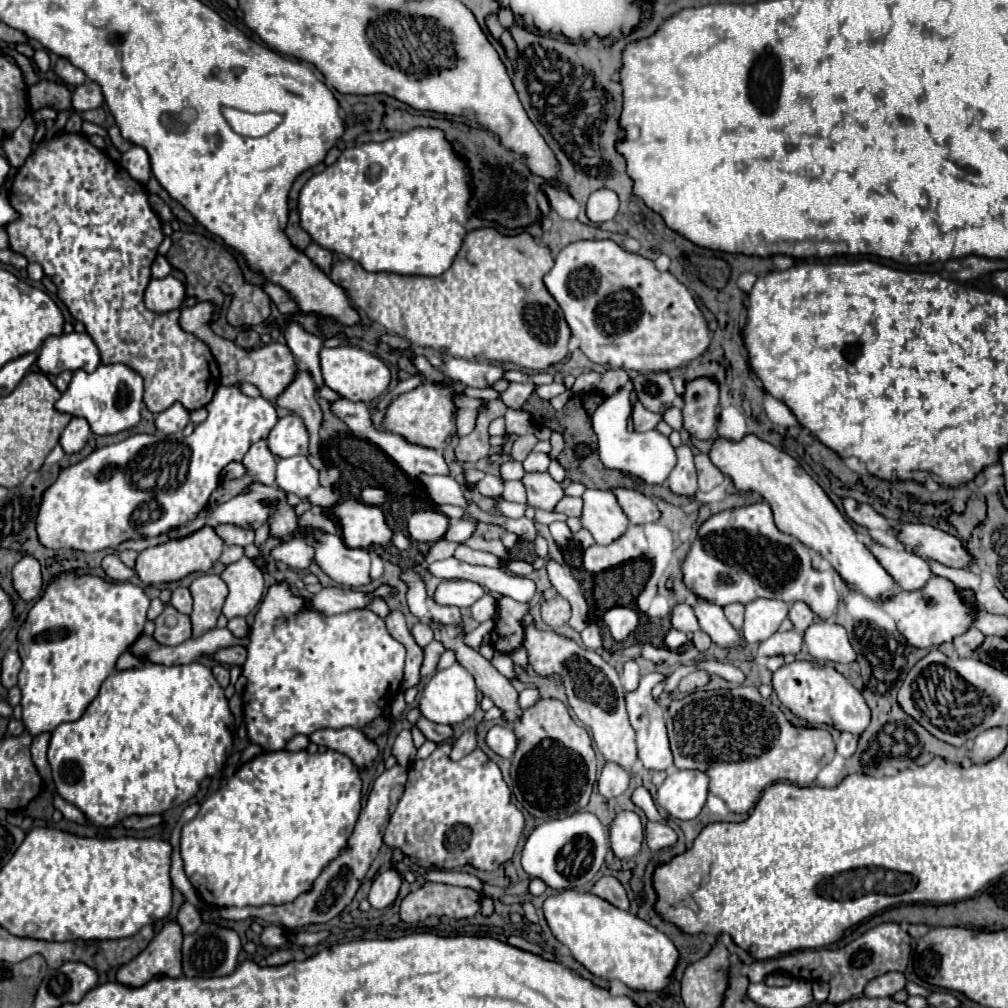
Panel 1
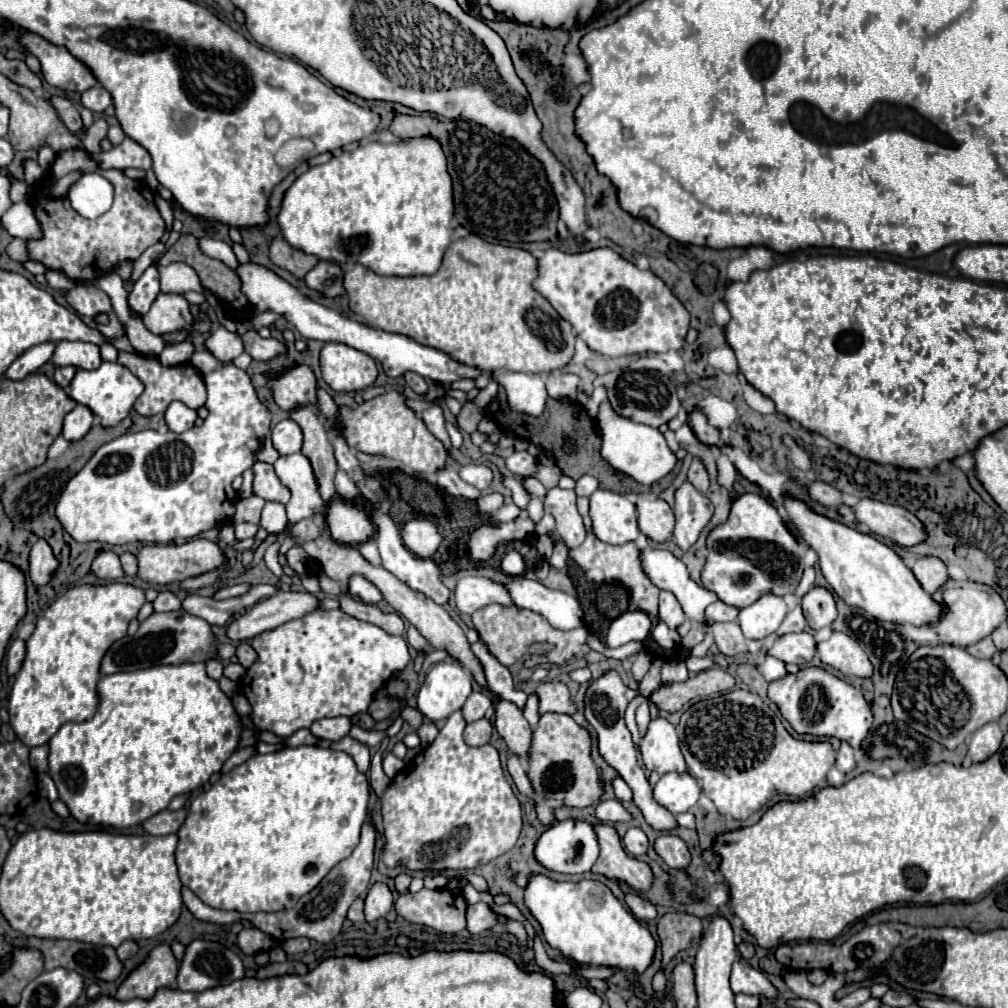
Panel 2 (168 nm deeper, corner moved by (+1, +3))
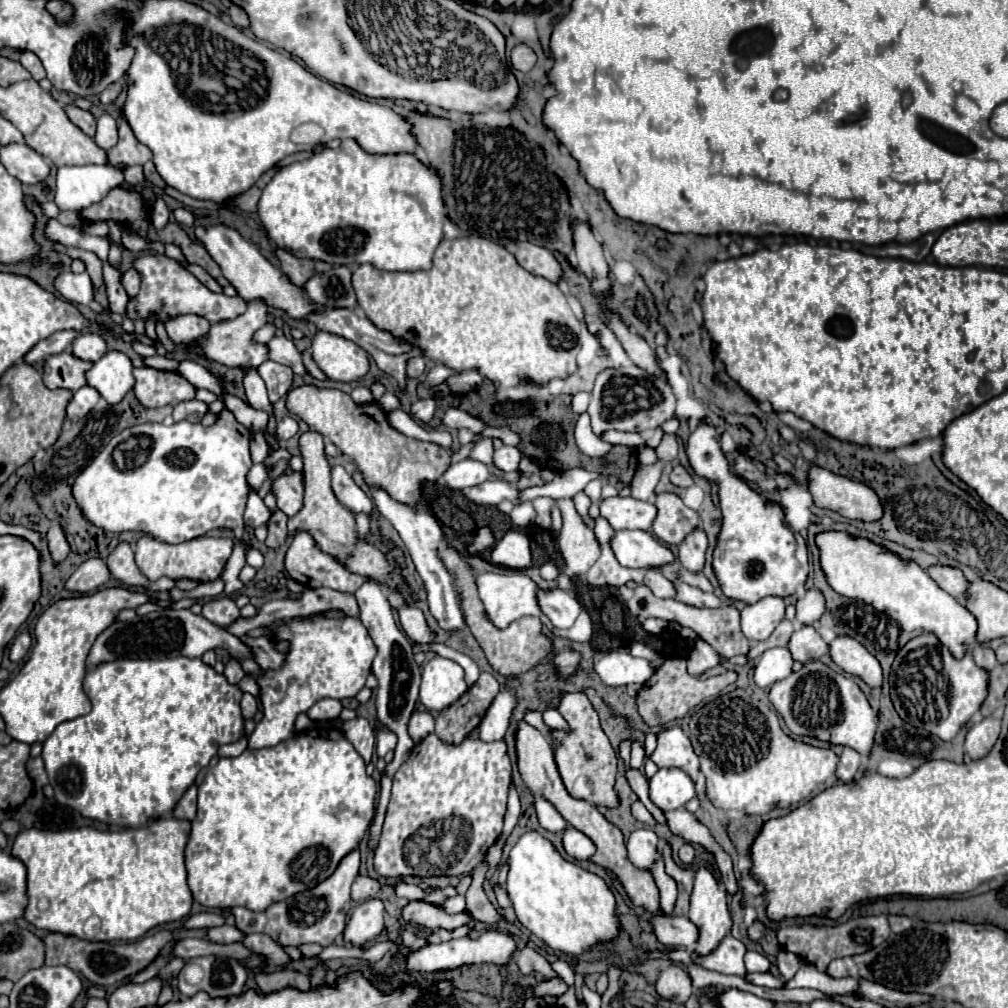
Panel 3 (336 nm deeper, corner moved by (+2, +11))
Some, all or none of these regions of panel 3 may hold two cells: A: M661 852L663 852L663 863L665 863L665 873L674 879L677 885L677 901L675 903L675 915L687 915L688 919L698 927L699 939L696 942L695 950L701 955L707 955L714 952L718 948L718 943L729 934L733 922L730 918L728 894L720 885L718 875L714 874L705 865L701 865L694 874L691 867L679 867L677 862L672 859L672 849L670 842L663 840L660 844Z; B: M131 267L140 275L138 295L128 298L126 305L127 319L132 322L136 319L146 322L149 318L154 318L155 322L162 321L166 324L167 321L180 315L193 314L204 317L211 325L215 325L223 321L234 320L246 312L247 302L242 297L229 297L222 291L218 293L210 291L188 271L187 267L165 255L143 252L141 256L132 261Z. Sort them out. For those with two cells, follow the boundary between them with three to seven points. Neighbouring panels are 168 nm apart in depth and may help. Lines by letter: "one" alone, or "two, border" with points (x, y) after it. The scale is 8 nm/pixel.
A: two, border (695, 874), (689, 894), (687, 914)
B: one

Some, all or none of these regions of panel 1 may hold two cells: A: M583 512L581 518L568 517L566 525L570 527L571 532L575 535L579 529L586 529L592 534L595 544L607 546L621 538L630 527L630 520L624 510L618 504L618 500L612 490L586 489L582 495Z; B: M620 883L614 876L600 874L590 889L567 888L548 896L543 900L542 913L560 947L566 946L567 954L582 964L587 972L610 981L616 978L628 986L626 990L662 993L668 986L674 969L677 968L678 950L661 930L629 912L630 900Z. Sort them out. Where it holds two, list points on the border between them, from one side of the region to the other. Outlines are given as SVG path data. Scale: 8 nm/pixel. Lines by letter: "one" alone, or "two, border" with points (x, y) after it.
A: one
B: two, border (588, 890), (603, 897), (617, 907), (628, 911)

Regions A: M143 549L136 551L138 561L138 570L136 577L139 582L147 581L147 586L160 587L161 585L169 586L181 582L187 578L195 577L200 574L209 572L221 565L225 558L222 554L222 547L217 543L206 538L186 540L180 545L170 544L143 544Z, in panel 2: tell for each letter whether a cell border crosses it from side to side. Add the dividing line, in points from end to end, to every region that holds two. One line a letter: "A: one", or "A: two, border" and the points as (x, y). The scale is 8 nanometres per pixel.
A: one

